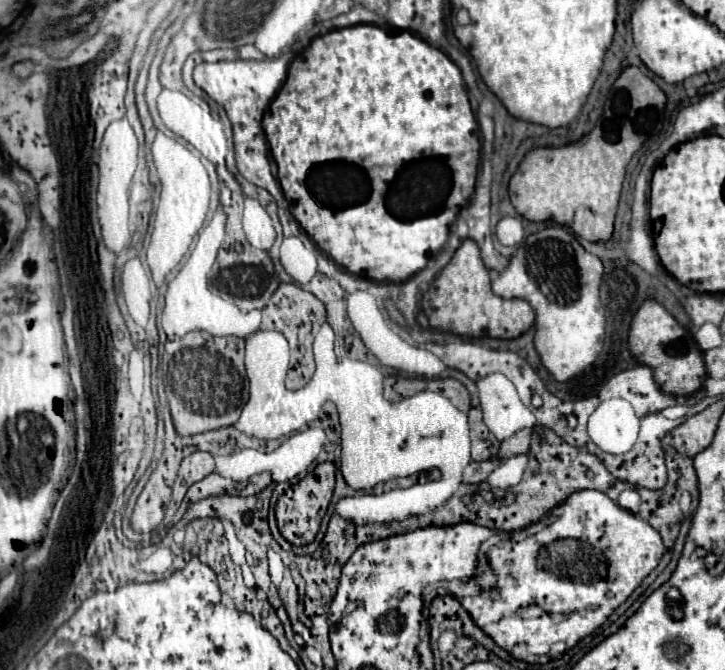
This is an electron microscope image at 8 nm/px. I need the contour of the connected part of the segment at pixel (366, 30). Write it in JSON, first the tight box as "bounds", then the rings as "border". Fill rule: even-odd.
{"bounds":[265,24,479,282],"border":[[[357,24],[341,30],[331,30],[323,36],[311,40],[309,48],[295,56],[289,76],[269,106],[269,114],[265,118],[265,134],[271,146],[273,160],[277,164],[277,176],[285,198],[289,202],[289,210],[299,222],[299,226],[317,242],[317,246],[329,254],[339,266],[349,270],[351,274],[359,274],[363,278],[371,278],[377,282],[405,282],[415,272],[427,266],[429,256],[437,254],[449,238],[449,228],[455,222],[459,210],[469,202],[475,186],[477,166],[479,166],[479,130],[477,120],[473,116],[461,70],[453,64],[449,56],[441,50],[429,46],[425,40],[411,32],[401,32],[393,28],[379,28],[373,24]]]}

